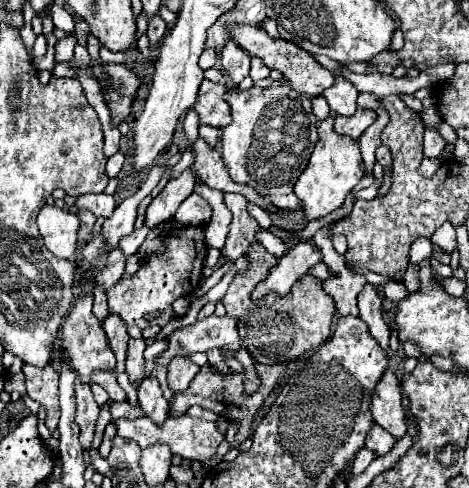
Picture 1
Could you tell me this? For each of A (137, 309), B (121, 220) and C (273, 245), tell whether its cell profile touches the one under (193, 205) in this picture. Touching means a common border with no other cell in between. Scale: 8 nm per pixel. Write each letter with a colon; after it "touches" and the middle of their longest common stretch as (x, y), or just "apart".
A: touches (193, 224)
B: apart
C: apart

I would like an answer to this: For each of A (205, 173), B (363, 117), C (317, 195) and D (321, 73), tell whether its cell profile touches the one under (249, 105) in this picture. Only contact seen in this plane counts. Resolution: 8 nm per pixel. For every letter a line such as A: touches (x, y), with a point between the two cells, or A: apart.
A: touches (244, 183)
B: apart
C: touches (297, 195)
D: touches (295, 89)

